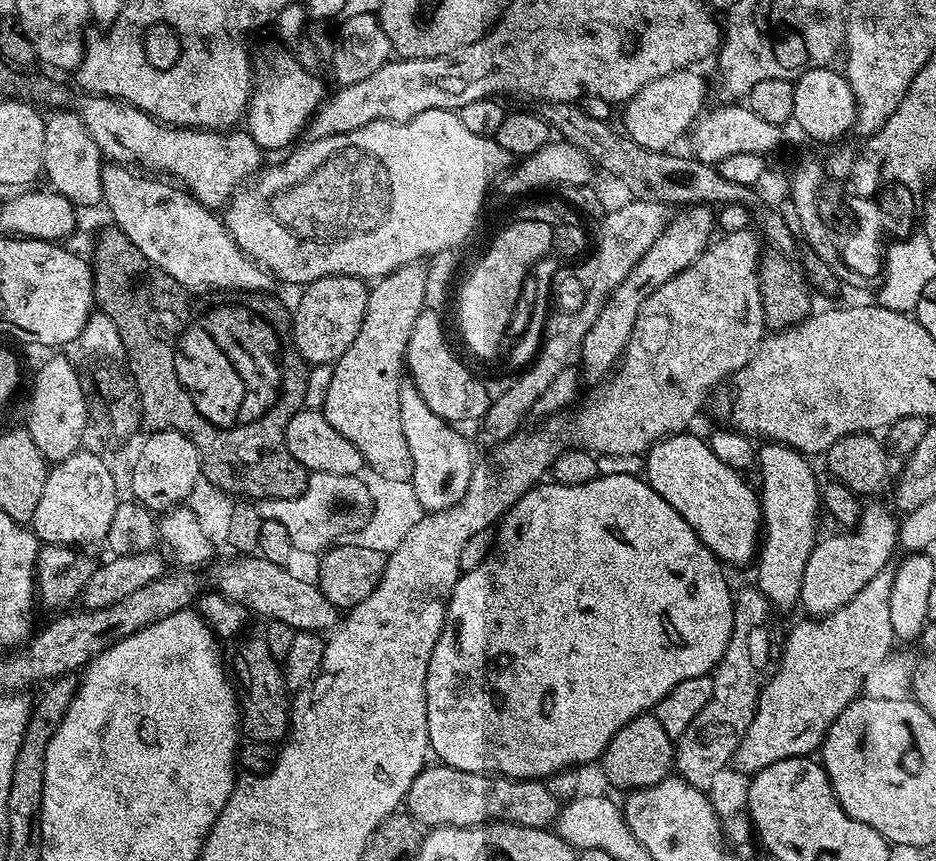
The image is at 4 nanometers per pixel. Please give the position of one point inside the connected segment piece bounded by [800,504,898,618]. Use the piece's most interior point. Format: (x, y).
(839, 566)

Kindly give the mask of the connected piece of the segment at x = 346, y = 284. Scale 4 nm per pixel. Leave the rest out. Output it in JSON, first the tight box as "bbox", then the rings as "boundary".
{"bbox":[291,276,369,364],"boundary":[[[327,276],[318,278],[303,289],[304,292],[291,313],[292,341],[305,364],[335,364],[350,342],[358,338],[362,318],[366,314],[369,285],[356,276]]]}

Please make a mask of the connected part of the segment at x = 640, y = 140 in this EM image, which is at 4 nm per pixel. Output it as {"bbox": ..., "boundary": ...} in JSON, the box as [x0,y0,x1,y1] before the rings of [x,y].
{"bbox":[623,68,708,152],"boundary":[[[679,68],[677,72],[646,82],[623,105],[623,131],[638,146],[655,152],[667,152],[675,140],[685,139],[686,133],[695,125],[708,96],[708,84],[692,68]]]}

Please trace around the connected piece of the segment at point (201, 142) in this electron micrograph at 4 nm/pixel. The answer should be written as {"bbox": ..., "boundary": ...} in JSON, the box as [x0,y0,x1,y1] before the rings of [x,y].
{"bbox":[78,94,265,210],"boundary":[[[84,94],[78,115],[90,138],[94,138],[109,161],[125,166],[140,163],[141,169],[177,176],[172,178],[191,192],[199,204],[213,210],[223,209],[241,185],[251,181],[265,163],[265,153],[246,130],[207,131],[197,127],[169,126],[115,96]]]}

